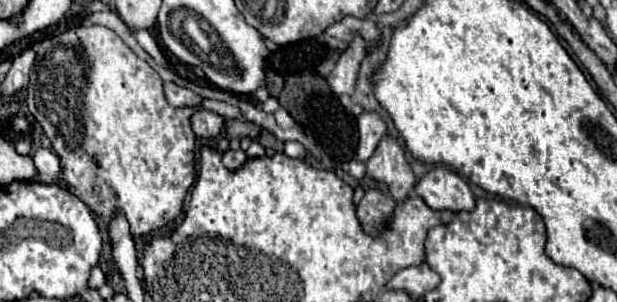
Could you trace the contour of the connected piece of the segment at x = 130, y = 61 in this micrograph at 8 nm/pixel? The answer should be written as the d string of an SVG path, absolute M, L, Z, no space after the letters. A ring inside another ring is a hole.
M96 25L96 27L76 27L76 29L68 29L66 33L62 33L58 37L42 39L42 43L36 45L36 63L34 63L34 69L32 69L32 75L30 75L26 103L28 103L30 113L36 115L36 121L42 125L44 133L52 141L54 151L60 157L60 163L62 163L62 169L64 169L64 181L70 185L70 193L80 197L100 217L102 229L106 229L112 213L116 213L116 211L122 211L126 215L130 229L132 229L132 235L146 235L152 229L168 225L170 221L174 221L180 215L182 201L184 201L190 185L194 183L194 143L196 143L196 137L194 137L194 131L190 127L190 115L196 109L188 109L188 107L176 109L176 107L168 105L168 101L164 97L164 87L162 87L160 75L144 59L136 57L132 53L132 49L112 29L100 27L100 25ZM92 157L96 157L100 165L92 165Z

